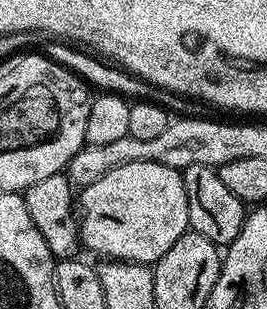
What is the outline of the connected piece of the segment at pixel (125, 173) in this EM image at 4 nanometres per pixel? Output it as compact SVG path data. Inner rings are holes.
M132 161L105 173L100 181L81 188L76 199L80 243L106 261L158 262L189 225L188 193L184 193L182 171L156 161Z

